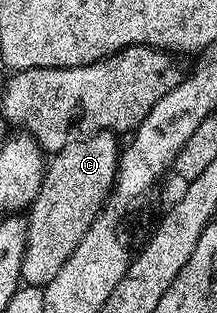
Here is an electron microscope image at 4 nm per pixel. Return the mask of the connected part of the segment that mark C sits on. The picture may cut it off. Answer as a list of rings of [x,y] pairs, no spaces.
[[[112,131],[91,134],[89,137],[66,145],[52,155],[44,171],[42,186],[27,212],[25,256],[22,257],[22,281],[26,285],[45,286],[60,271],[61,265],[72,254],[93,220],[103,209],[114,189],[115,174],[119,171],[120,143],[115,143]]]

